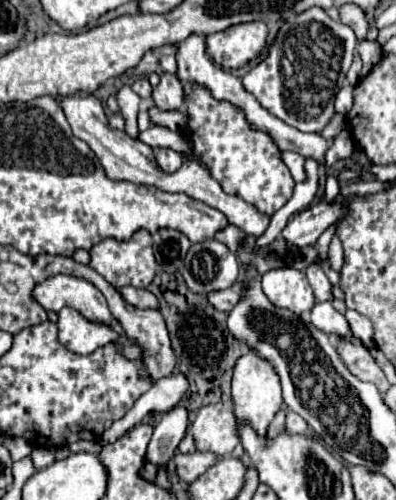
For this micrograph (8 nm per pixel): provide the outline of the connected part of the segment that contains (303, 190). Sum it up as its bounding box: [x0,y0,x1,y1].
[255,161,319,243]

